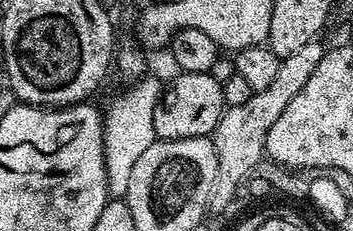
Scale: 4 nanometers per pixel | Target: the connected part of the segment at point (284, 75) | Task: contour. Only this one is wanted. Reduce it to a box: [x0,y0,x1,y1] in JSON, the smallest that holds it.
[209,40,327,213]

